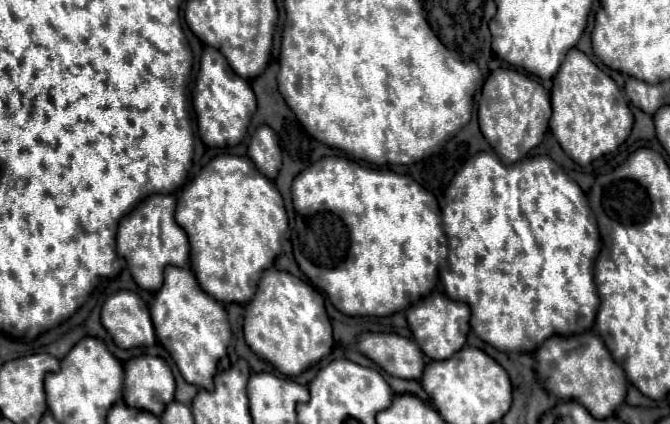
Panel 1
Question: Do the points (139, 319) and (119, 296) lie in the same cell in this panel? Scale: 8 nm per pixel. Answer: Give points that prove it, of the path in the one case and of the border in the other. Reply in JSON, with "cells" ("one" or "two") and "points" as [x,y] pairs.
{"cells":"one","points":[[133,305]]}

